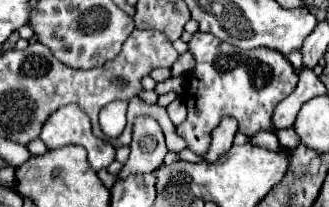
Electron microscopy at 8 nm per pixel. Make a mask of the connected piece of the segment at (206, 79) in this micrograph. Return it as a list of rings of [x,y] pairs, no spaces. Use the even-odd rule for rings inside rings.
[[[196,32],[188,42],[188,52],[194,56],[194,70],[184,78],[184,104],[188,108],[188,118],[176,128],[190,150],[204,156],[210,148],[210,132],[220,124],[224,116],[232,116],[238,122],[238,132],[254,134],[258,130],[272,130],[270,118],[274,108],[296,88],[296,72],[292,64],[266,48],[244,52],[242,48],[224,44],[212,34]]]

